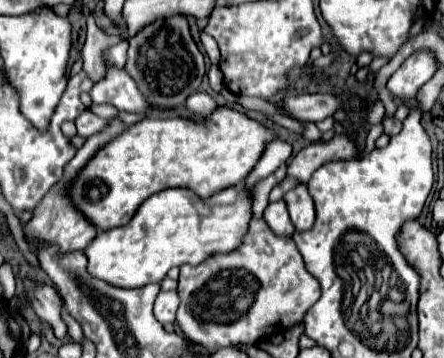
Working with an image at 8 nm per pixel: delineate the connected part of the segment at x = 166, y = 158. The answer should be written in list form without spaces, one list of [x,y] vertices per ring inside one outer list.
[[[218,107],[210,115],[206,115],[204,123],[194,123],[194,119],[142,119],[140,123],[128,127],[124,135],[118,135],[114,141],[102,147],[94,155],[94,159],[82,169],[82,175],[74,181],[70,189],[70,197],[74,205],[98,227],[98,229],[112,229],[126,225],[136,209],[154,193],[170,187],[186,187],[192,189],[200,197],[210,197],[216,191],[242,183],[250,171],[256,167],[264,149],[276,135],[266,125],[246,117],[228,107]]]

